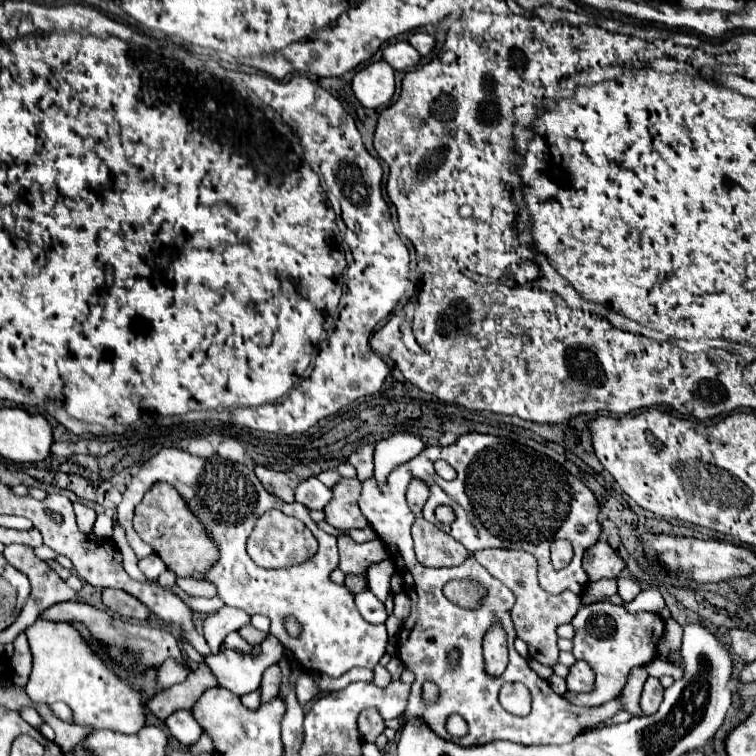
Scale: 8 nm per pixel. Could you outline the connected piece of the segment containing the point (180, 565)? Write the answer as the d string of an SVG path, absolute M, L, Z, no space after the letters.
M155 484L141 504L135 508L133 518L135 532L139 538L155 548L159 556L165 560L165 564L177 574L177 576L193 576L205 572L217 558L217 550L213 542L207 538L203 526L199 520L187 510L187 504L183 498L169 486L169 484Z

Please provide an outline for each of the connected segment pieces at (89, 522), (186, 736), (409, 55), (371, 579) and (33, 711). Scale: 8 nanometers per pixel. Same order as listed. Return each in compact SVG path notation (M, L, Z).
M75 502L73 506L75 506L75 515L79 530L83 533L91 532L96 520L95 510L83 506L81 502Z
M177 710L165 720L169 732L183 744L195 744L201 736L201 726L191 710Z
M399 40L391 46L387 46L383 50L383 58L385 62L389 62L395 70L405 70L405 68L413 68L415 64L421 62L421 54L405 40Z
M383 560L383 562L373 562L367 568L367 582L369 582L369 590L373 594L387 594L391 590L389 582L391 582L391 574L395 572L395 566L391 560Z
M25 706L25 708L21 708L19 710L19 714L23 716L23 720L25 722L29 722L31 726L35 726L35 728L39 728L41 724L45 724L45 720L43 720L43 716L37 712L37 708L33 708L33 706Z

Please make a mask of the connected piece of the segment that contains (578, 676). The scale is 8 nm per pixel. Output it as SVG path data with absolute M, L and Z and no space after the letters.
M577 662L575 666L571 666L571 672L567 676L569 692L591 692L593 682L595 682L595 674L587 662Z

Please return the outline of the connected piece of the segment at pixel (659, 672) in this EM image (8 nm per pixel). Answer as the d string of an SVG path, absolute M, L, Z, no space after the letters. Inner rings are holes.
M653 658L648 664L645 665L648 674L661 678L665 675L673 676L674 680L679 680L683 677L683 669L681 667L669 664L661 660L661 658Z

